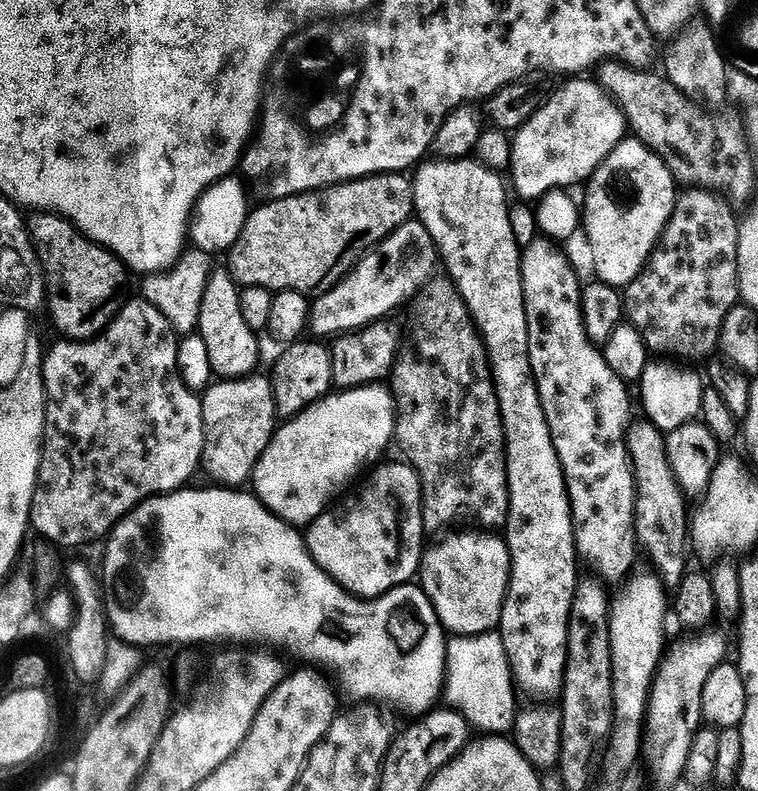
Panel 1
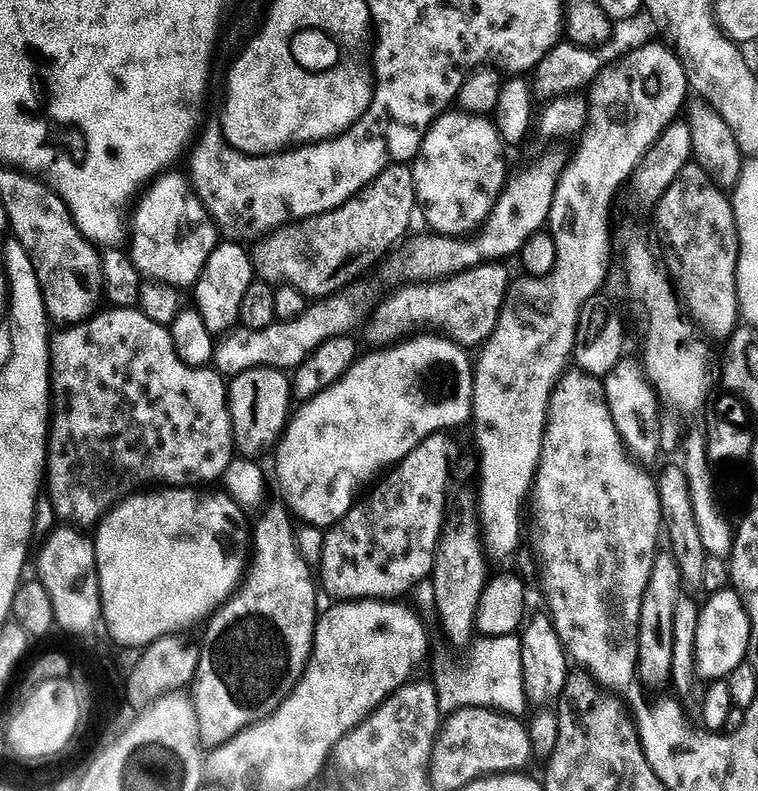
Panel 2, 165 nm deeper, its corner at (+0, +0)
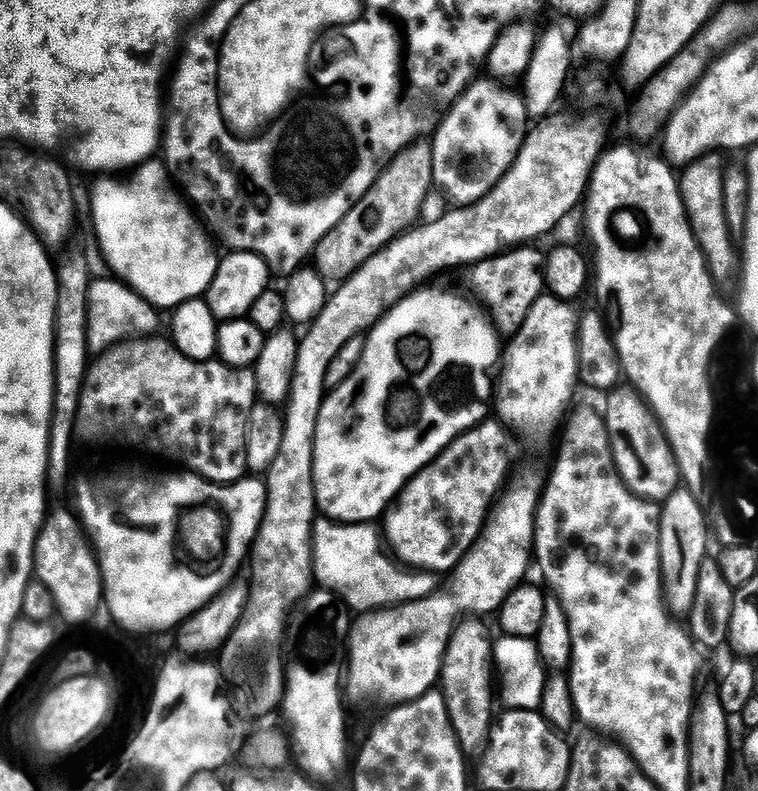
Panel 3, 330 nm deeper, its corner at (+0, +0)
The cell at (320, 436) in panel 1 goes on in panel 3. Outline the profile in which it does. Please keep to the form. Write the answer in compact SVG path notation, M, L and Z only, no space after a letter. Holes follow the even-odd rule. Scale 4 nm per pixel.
M424 286L419 290L409 292L376 321L371 331L367 333L364 342L364 353L362 354L362 358L357 362L356 369L337 388L331 389L325 395L324 405L320 407L316 437L314 438L314 470L312 471L312 481L314 482L314 490L316 491L316 507L331 521L342 524L366 524L379 521L387 513L393 501L403 492L408 481L414 479L437 456L442 455L456 441L457 436L461 436L469 428L476 427L477 424L481 423L489 415L489 401L494 396L494 380L493 377L492 380L488 377L488 372L494 371L493 373L495 373L498 365L501 363L501 333L498 331L487 307L479 299L474 298L474 300L471 300L470 297L463 296L460 292L443 292L440 288L426 287ZM451 368L461 368L462 371L468 372L468 384L472 387L472 396L476 400L467 400L460 392L452 392L444 400L442 393L431 392L431 388L436 384L436 379L439 376L446 375Z

